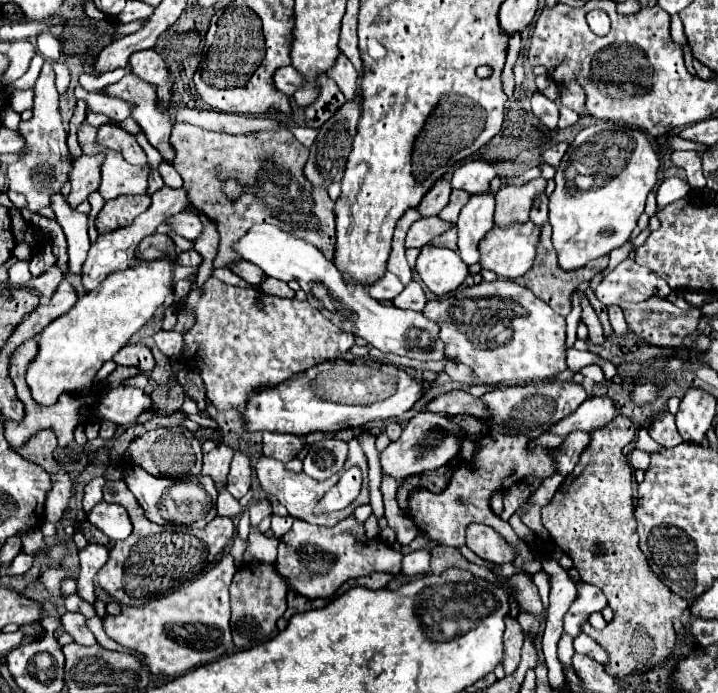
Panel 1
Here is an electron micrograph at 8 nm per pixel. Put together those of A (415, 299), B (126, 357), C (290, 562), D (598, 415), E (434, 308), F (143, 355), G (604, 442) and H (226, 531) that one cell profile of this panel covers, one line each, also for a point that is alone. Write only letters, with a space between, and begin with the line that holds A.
A
B F
C
D
E
G
H

